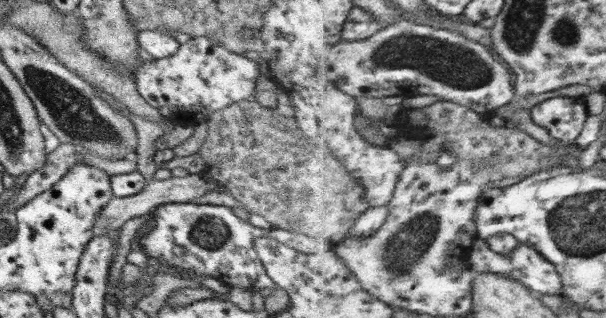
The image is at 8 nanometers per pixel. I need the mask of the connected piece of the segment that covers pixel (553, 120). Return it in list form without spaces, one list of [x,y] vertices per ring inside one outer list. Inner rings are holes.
[[[553,97],[539,103],[531,110],[532,120],[539,126],[548,129],[548,132],[556,139],[565,143],[575,143],[581,136],[587,120],[589,120],[589,106],[587,97]]]

